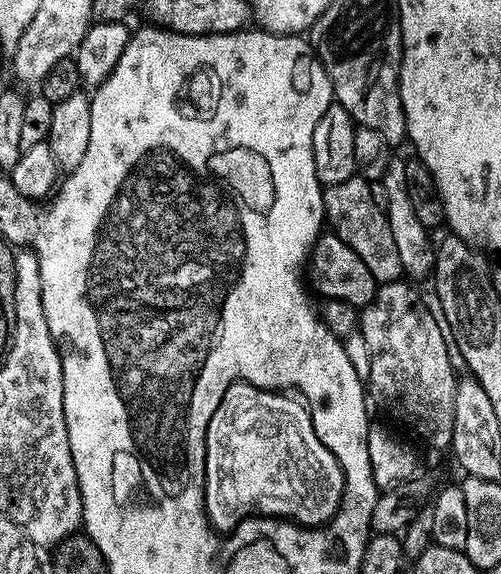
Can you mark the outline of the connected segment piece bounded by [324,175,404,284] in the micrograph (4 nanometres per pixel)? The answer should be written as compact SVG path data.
M359 175L351 176L346 182L327 185L324 188L326 224L334 235L342 238L346 246L350 246L350 250L354 250L354 254L358 254L358 258L362 258L362 262L366 262L370 274L374 274L377 282L391 284L404 276L404 267L400 265L388 213L375 204L370 188L369 181Z

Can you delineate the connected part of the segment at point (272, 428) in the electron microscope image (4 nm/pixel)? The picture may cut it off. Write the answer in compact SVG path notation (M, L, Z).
M243 382L231 384L226 394L222 394L222 402L218 402L218 410L214 410L210 418L210 426L206 426L206 474L204 475L204 509L209 522L217 532L227 534L249 516L271 516L291 520L292 523L301 526L322 526L339 513L340 499L344 497L344 469L341 468L340 461L334 458L331 450L318 438L312 425L312 413L299 399L291 400L288 396L291 395Z

